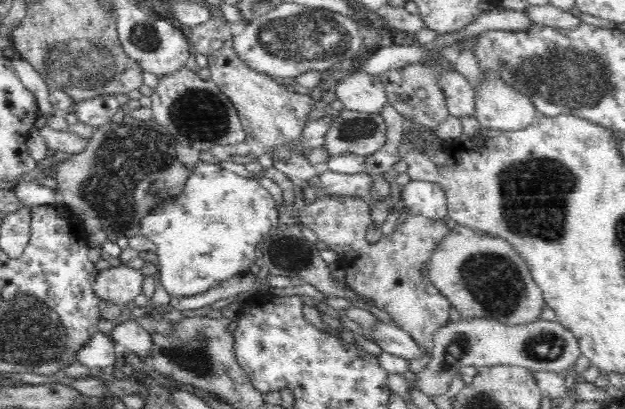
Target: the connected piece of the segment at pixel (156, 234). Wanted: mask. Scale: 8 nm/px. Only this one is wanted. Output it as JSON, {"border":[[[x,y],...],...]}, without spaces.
{"border":[[[207,158],[201,160],[201,163],[197,165],[196,171],[189,178],[185,187],[185,194],[181,198],[166,202],[163,206],[160,206],[157,210],[153,211],[151,215],[144,217],[143,221],[141,221],[141,235],[157,245],[156,253],[157,259],[159,260],[159,269],[161,270],[161,285],[163,285],[163,289],[165,289],[170,296],[174,295],[177,297],[187,297],[203,293],[204,291],[219,285],[224,279],[233,277],[233,275],[247,273],[251,268],[251,265],[255,264],[257,246],[260,246],[261,241],[267,237],[267,233],[271,231],[271,227],[278,223],[278,211],[276,209],[275,199],[273,199],[273,195],[257,181],[239,176],[237,173],[231,173],[231,171],[227,171],[227,169],[222,169],[216,164],[216,161]]]}

